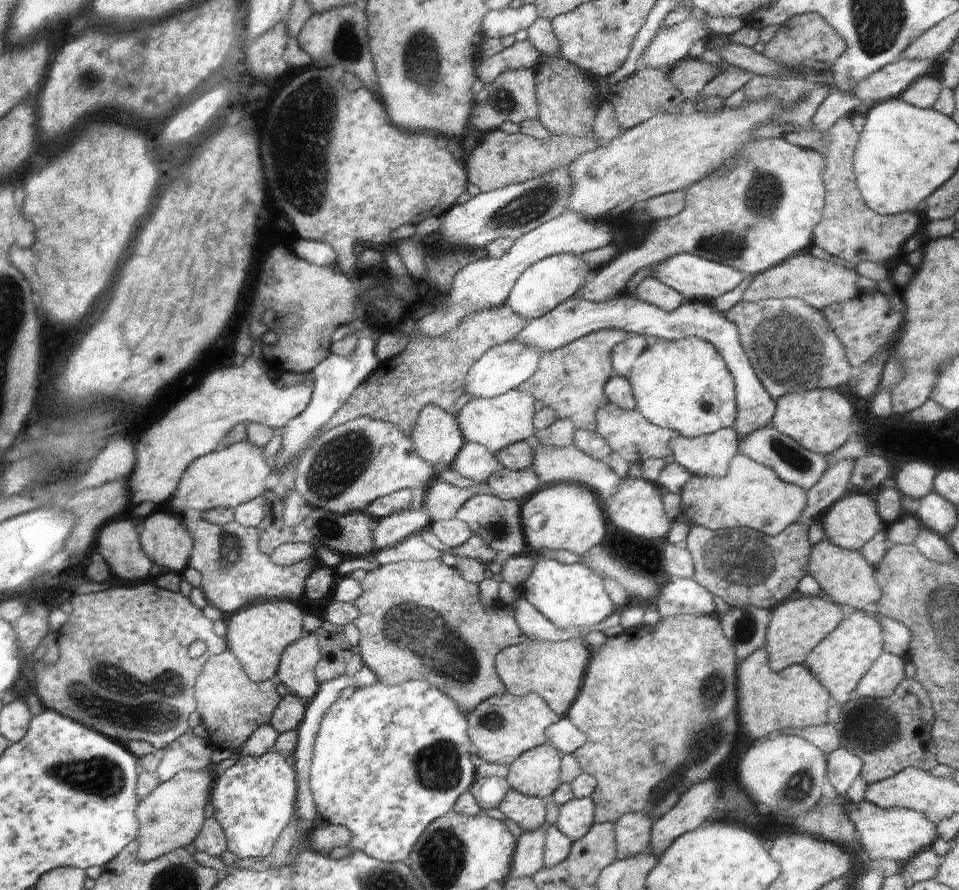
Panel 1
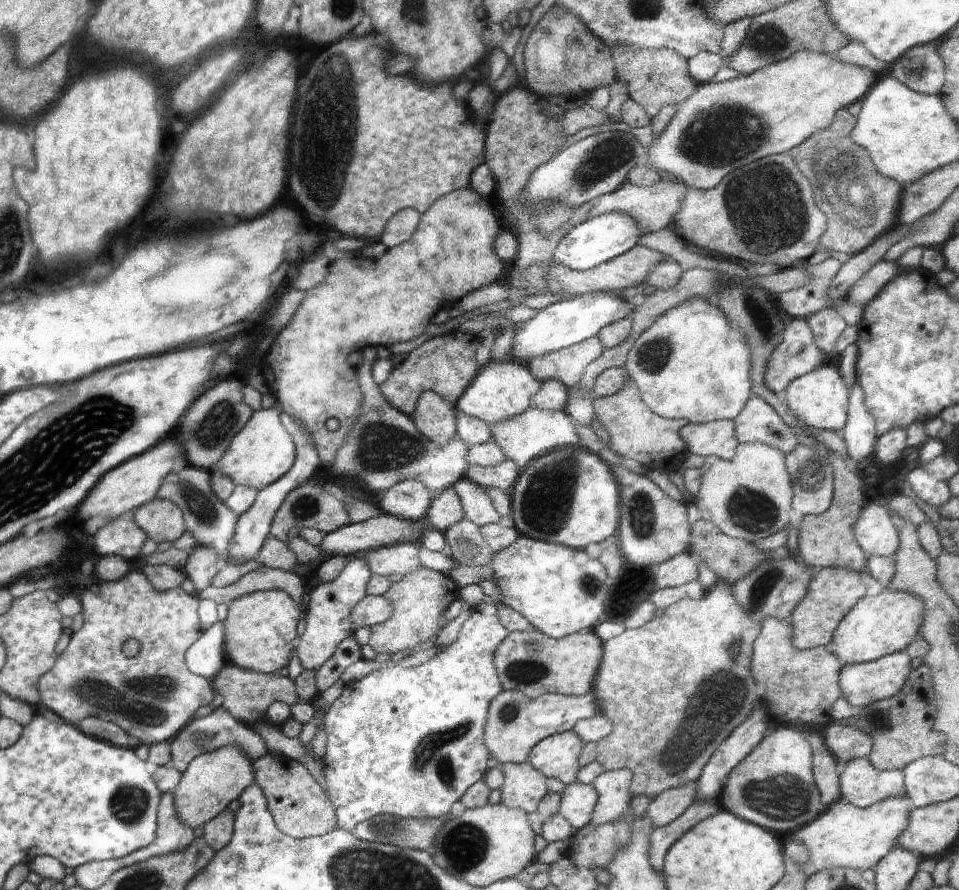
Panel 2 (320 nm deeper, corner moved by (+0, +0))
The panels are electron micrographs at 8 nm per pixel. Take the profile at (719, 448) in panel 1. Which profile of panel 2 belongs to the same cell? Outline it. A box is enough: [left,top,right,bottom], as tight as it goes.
[681,419,739,461]

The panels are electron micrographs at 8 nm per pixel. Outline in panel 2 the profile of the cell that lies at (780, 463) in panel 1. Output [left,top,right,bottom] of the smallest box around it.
[734,396,799,455]

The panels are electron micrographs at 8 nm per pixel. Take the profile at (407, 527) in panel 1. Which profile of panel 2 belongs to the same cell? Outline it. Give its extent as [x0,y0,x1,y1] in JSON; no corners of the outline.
[296,558,374,670]

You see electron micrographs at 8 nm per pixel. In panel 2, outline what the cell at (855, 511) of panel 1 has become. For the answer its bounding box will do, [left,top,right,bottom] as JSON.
[855,503,899,557]

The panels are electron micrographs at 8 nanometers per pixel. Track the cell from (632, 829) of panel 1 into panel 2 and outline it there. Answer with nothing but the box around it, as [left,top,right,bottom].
[646,782,698,827]

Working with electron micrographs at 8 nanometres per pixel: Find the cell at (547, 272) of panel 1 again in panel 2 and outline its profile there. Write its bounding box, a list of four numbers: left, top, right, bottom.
[553,212,648,271]

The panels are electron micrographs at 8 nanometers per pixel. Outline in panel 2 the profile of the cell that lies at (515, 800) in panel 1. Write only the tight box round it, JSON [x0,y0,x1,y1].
[501,761,548,812]

